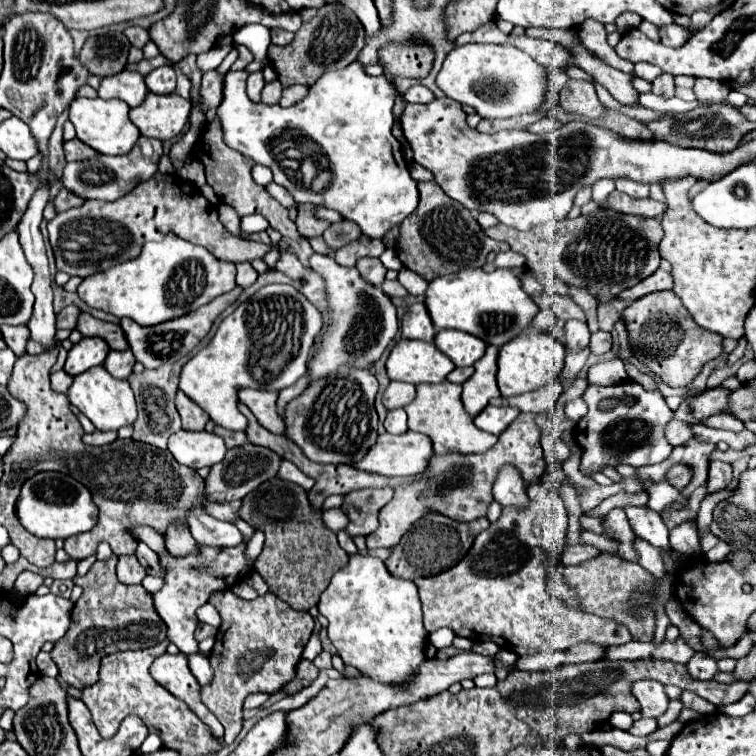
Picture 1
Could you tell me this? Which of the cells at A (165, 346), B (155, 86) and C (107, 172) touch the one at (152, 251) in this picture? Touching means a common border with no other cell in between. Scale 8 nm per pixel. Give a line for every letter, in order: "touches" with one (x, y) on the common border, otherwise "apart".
A: touches (178, 316)
B: apart
C: apart

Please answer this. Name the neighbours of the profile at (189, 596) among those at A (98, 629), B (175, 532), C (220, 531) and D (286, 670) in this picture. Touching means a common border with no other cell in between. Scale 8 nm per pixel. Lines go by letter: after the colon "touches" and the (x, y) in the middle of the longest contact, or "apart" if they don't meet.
A: touches (159, 615)
B: touches (186, 555)
C: touches (222, 547)
D: touches (217, 590)

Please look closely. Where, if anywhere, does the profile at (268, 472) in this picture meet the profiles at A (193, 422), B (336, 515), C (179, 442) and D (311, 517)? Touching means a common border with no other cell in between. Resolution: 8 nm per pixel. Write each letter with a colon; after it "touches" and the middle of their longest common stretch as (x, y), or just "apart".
A: apart
B: apart
C: touches (221, 459)
D: touches (258, 486)

